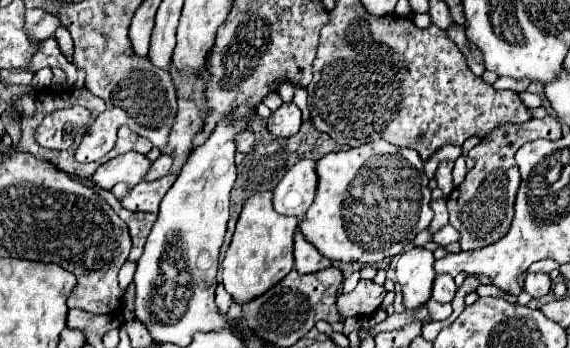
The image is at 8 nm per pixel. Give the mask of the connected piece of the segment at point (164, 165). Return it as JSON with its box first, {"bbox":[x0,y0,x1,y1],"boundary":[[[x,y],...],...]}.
{"bbox":[143,155,173,181],"boundary":[[[161,155],[157,161],[151,163],[151,169],[147,171],[143,181],[155,181],[155,179],[165,177],[169,173],[169,169],[171,169],[171,163],[173,163],[173,159],[169,159],[169,155]]]}

